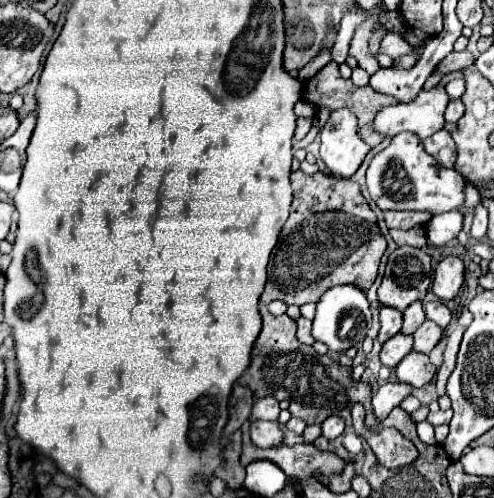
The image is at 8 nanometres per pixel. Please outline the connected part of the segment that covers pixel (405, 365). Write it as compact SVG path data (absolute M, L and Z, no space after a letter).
M410 351L396 367L396 377L400 383L408 383L410 387L418 389L432 381L436 373L436 367L430 363L428 355Z

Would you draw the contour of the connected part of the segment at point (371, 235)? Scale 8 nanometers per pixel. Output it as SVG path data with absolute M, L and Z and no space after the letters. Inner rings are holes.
M294 171L290 181L294 189L292 213L280 231L280 243L278 243L278 249L274 251L270 271L268 271L268 281L260 297L260 303L268 305L270 301L280 299L286 305L300 307L304 303L316 303L324 291L328 291L334 285L344 285L344 283L360 285L366 291L376 279L380 257L386 251L386 239L380 233L376 225L376 215L366 203L366 199L362 197L358 183L350 179L324 175L324 173L306 175L302 171Z

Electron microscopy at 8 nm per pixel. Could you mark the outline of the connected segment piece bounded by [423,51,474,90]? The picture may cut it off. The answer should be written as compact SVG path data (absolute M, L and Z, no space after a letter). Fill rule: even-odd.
M452 51L452 53L436 67L436 71L426 80L423 89L428 90L435 87L444 75L454 73L454 71L458 71L458 69L466 69L466 67L470 67L472 63L474 63L474 57L472 57L468 51L462 51L462 53Z

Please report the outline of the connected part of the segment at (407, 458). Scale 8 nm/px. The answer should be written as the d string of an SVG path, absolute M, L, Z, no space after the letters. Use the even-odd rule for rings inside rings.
M384 427L378 435L372 435L372 439L368 437L368 445L372 447L378 463L388 469L398 469L418 457L412 441L408 441L408 449L404 449L406 437L402 437L402 433L394 427Z

